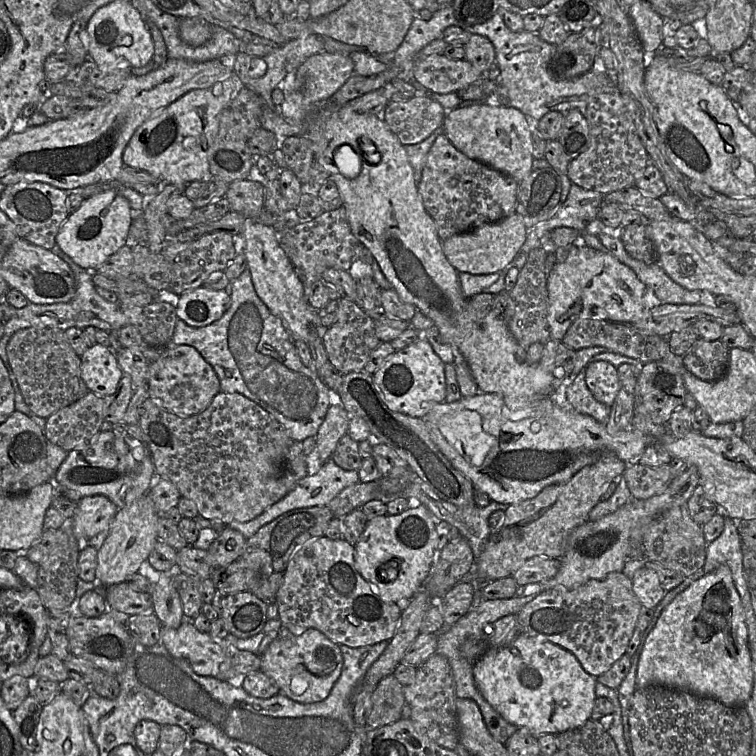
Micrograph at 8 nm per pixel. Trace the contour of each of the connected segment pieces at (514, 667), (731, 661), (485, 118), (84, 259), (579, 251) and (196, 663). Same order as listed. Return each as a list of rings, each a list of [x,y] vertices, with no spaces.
[[[519,634],[506,646],[489,647],[473,665],[475,684],[485,700],[509,723],[533,736],[558,735],[582,726],[589,719],[595,699],[597,679],[587,673],[570,651],[548,641]]]
[[[722,564],[678,594],[662,611],[649,634],[640,656],[637,688],[662,685],[711,697],[729,707],[744,706],[753,689],[753,671],[748,629],[730,568]]]
[[[479,104],[447,111],[443,132],[468,158],[479,161],[521,182],[531,171],[534,160],[530,127],[526,116],[508,105]]]
[[[115,189],[88,197],[63,223],[56,236],[56,243],[78,266],[95,271],[126,245],[132,223],[130,210],[128,200]]]
[[[585,244],[572,245],[566,252],[566,257],[552,267],[547,275],[547,293],[550,339],[556,341],[562,340],[570,325],[576,320],[598,319],[634,324],[650,307],[660,305],[654,293],[648,290],[631,268],[611,253],[595,250]]]
[[[188,619],[176,629],[162,626],[160,643],[173,657],[187,661],[196,674],[217,679],[220,679],[220,666],[228,659],[230,652],[225,640],[214,639],[209,633],[200,632]]]

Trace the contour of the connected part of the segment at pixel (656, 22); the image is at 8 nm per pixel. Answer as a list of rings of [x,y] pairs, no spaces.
[[[639,1],[627,8],[644,52],[654,55],[661,50],[663,18],[646,1]]]

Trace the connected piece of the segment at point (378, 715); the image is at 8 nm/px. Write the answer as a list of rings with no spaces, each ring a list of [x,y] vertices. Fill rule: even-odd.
[[[393,673],[386,676],[379,681],[372,693],[367,728],[379,728],[400,720],[405,703],[404,686]]]

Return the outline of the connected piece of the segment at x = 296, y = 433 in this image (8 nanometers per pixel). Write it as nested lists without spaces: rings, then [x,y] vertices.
[[[248,269],[229,286],[230,306],[216,322],[194,328],[177,319],[171,344],[187,345],[196,349],[212,366],[220,382],[220,391],[239,393],[254,401],[273,416],[290,435],[293,441],[302,442],[310,436],[316,436],[327,410],[331,404],[331,392],[322,379],[301,361],[294,340],[282,320],[271,313],[254,290]]]

